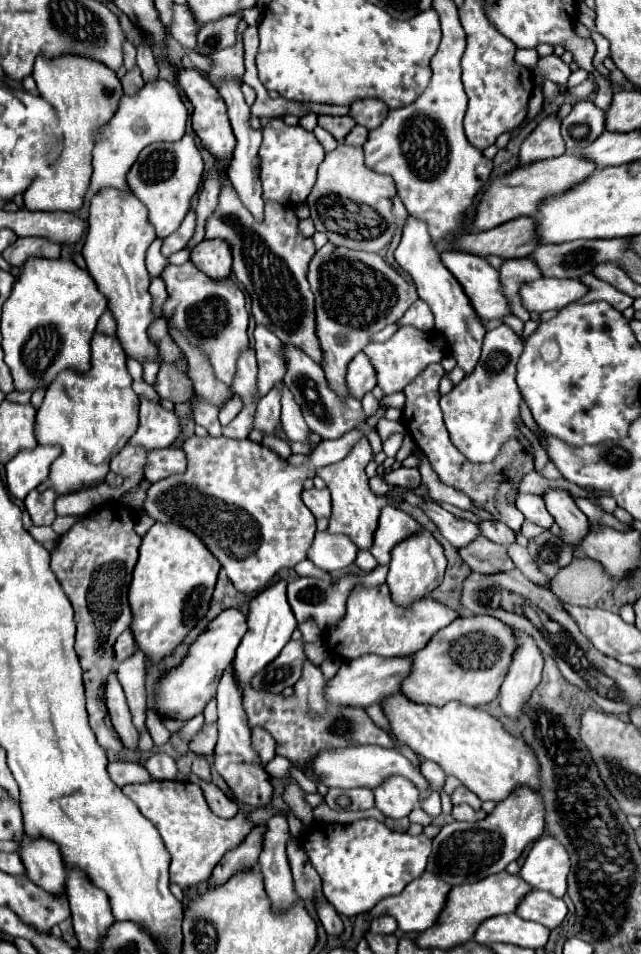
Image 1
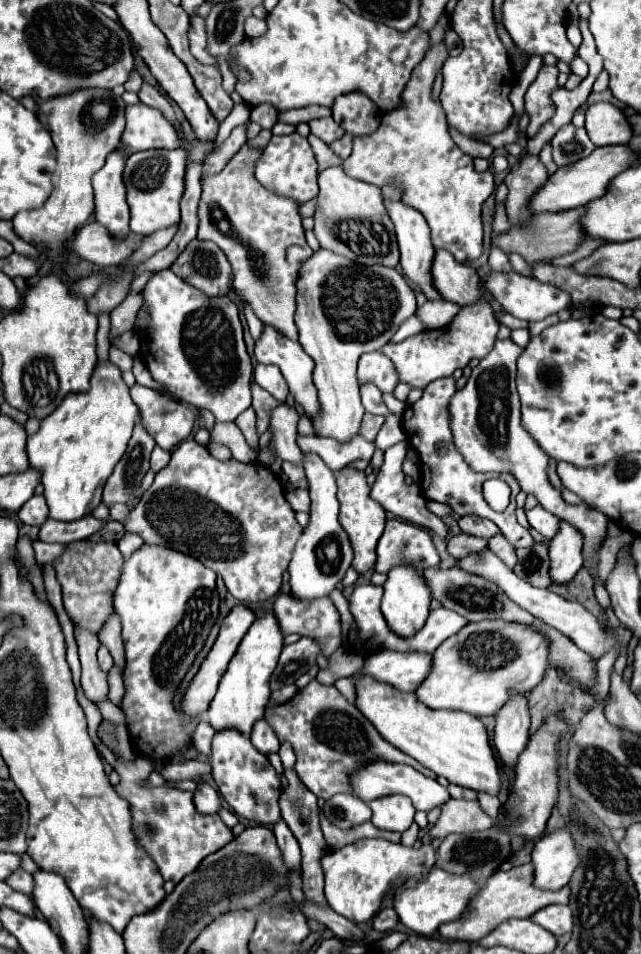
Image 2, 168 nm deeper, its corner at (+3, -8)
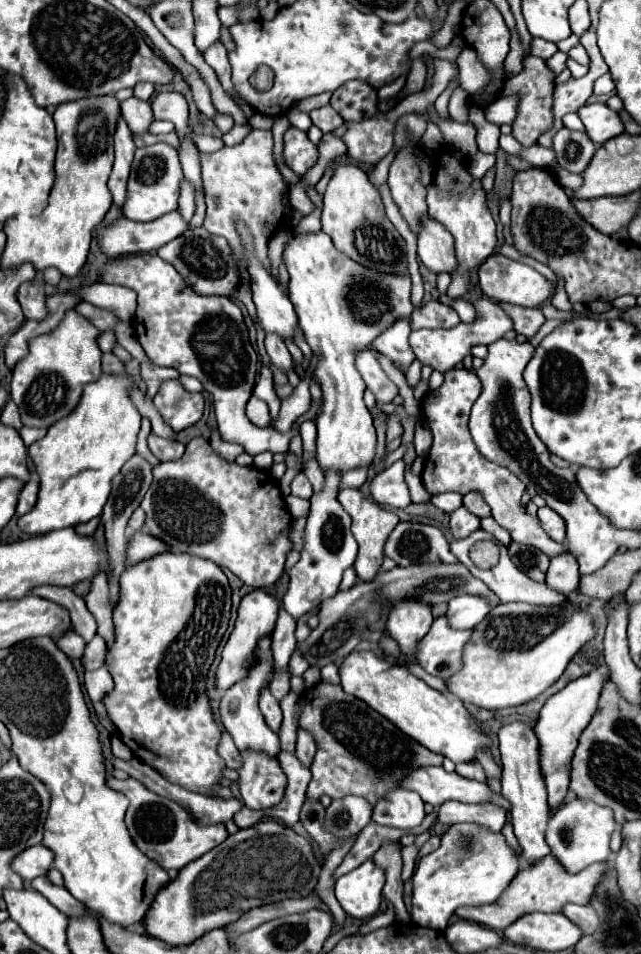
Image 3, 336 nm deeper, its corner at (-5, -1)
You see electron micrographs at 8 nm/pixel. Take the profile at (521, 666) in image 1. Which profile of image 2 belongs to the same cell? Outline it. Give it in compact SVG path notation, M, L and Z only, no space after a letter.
M511 696L511 700L497 712L497 726L493 734L493 746L513 776L519 754L525 750L529 740L529 712L527 712L527 696Z

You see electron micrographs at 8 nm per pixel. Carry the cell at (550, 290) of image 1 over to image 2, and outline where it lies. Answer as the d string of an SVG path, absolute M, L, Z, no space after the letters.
M491 272L485 280L483 286L491 292L491 296L503 306L503 310L515 318L533 322L533 320L543 320L549 314L557 314L563 308L571 306L569 294L563 292L561 288L553 284L543 284L537 278L527 278L517 272Z

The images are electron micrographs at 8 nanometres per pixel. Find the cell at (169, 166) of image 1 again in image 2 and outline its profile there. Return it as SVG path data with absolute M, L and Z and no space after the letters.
M145 150L127 158L123 182L127 188L127 204L131 208L129 228L135 234L153 234L179 222L179 200L185 190L185 152L177 150Z

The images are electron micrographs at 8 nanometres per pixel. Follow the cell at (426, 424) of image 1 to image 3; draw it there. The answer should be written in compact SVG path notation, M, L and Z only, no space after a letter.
M451 369L445 373L443 385L435 391L429 391L421 399L423 419L433 433L433 447L425 459L425 469L421 475L423 485L431 495L439 495L445 491L457 491L457 493L465 495L471 491L479 491L483 495L483 499L489 503L495 521L511 533L513 541L533 545L533 547L545 551L549 557L555 557L563 551L563 545L553 541L549 535L545 535L539 521L525 513L525 507L521 505L521 495L525 491L523 481L517 479L509 469L485 459L477 451L477 447L469 435L469 429L467 429L469 411L471 411L471 405L475 403L475 399L479 397L479 393L481 393L481 383L473 371Z

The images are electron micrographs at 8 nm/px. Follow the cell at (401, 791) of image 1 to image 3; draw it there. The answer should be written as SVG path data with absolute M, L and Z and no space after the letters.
M401 787L391 789L373 809L373 821L379 825L389 825L397 829L417 827L425 817L423 801L413 791Z

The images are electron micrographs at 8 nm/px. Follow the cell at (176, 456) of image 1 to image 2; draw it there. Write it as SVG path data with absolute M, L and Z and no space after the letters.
M155 446L153 452L151 452L151 470L159 472L161 468L165 468L169 464L169 460L171 460L171 452Z

